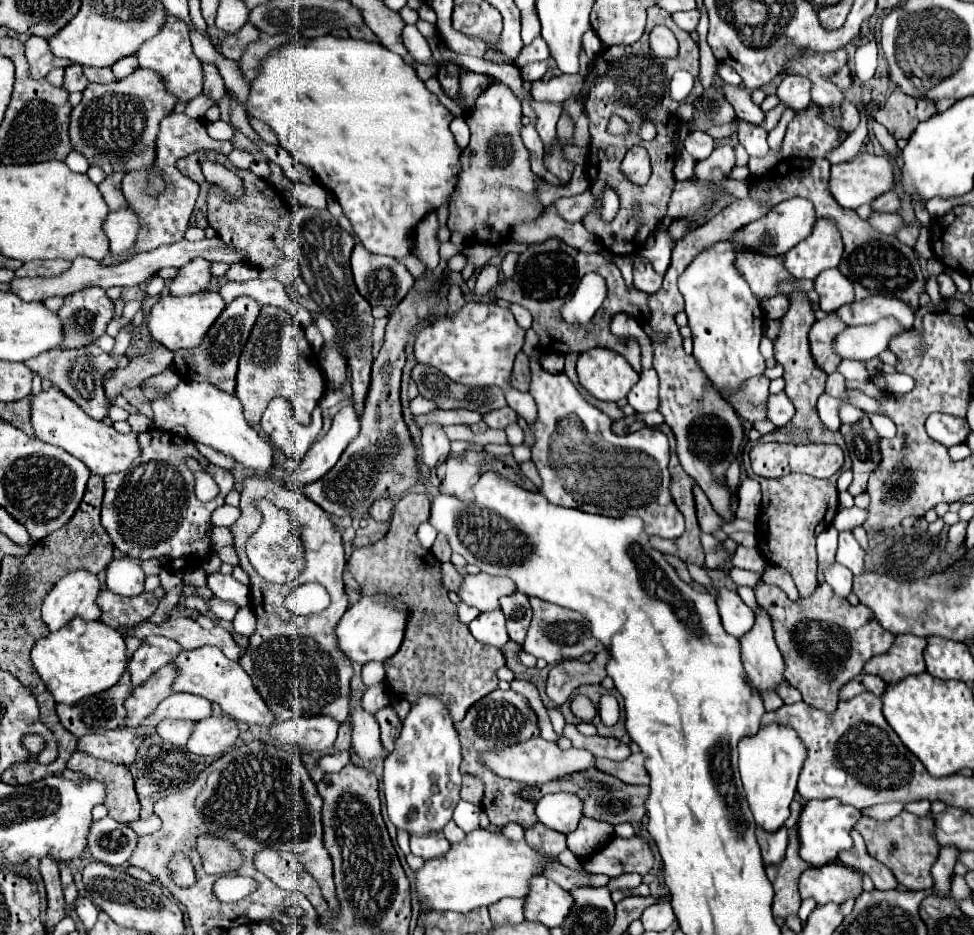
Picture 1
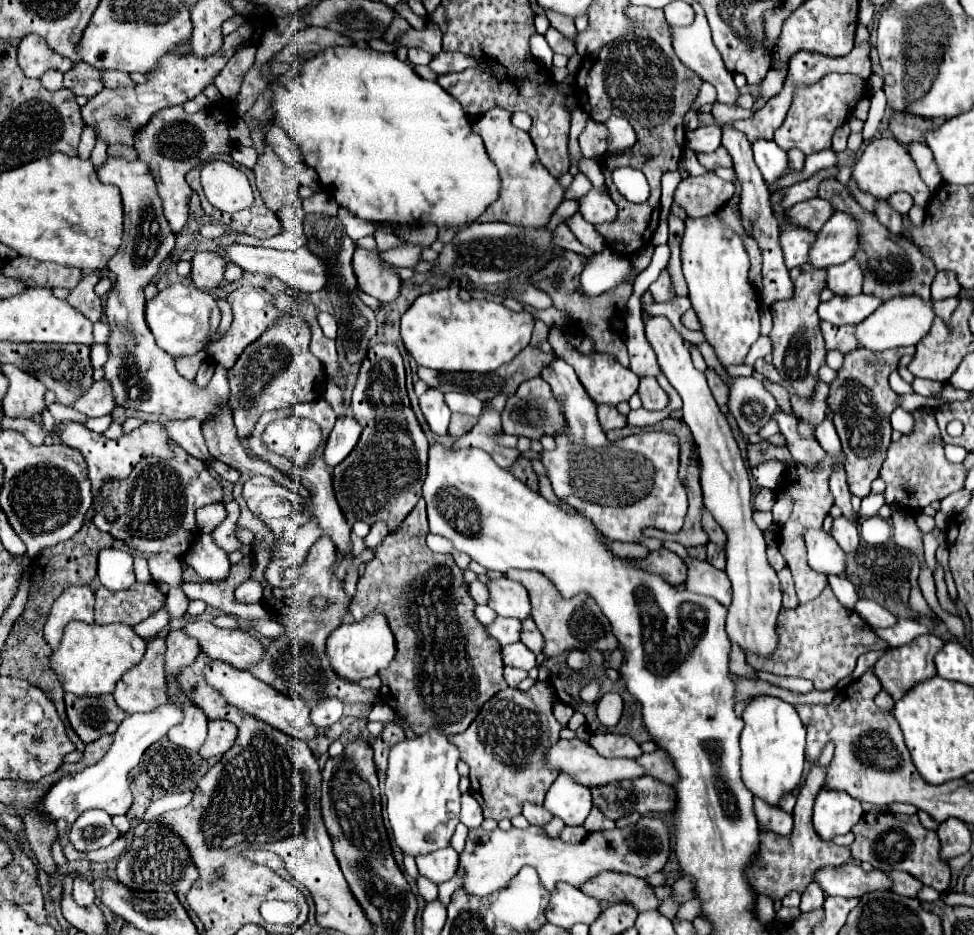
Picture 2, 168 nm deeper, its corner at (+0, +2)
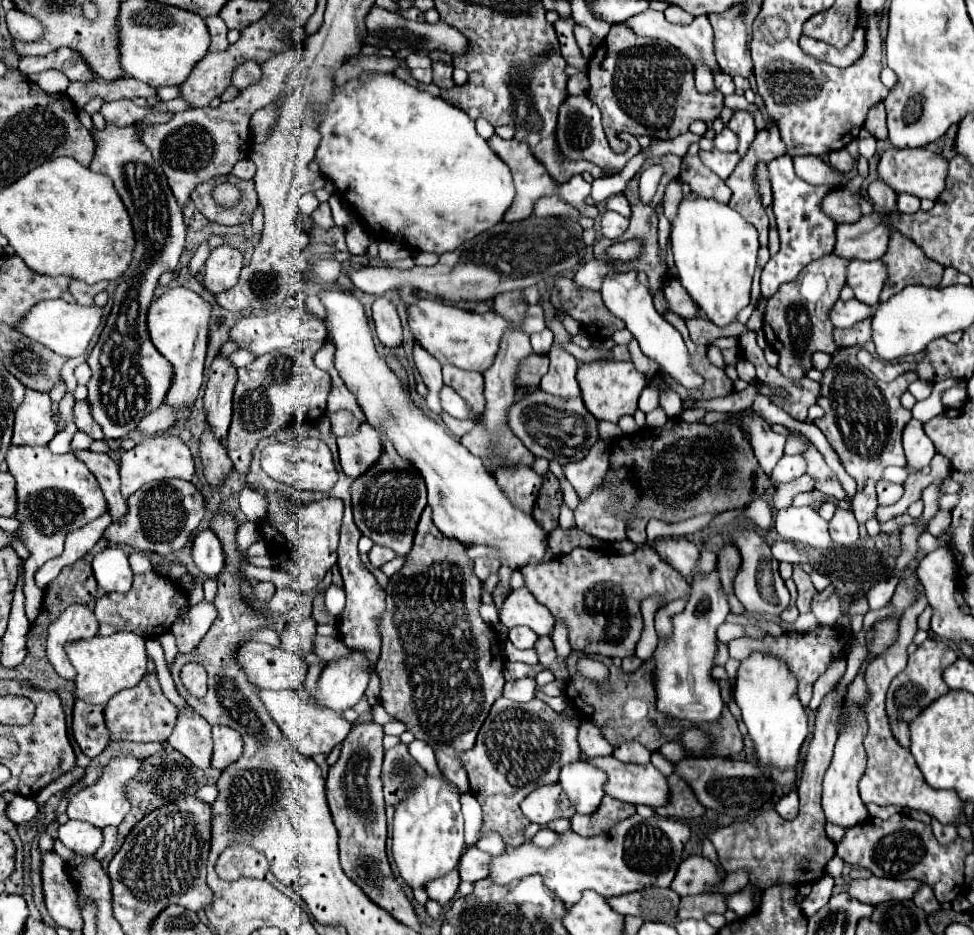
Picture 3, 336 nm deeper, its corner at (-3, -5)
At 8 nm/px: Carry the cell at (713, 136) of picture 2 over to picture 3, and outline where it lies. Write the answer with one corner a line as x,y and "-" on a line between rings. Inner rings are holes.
725,127
721,133
715,135
713,143
715,143
717,151
735,151
737,149
737,135

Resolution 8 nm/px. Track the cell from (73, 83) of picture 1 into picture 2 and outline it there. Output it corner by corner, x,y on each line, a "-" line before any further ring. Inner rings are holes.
78,62
72,70
68,70
64,74
64,88
72,90
76,96
82,94
86,98
92,98
94,94
98,94
104,88
102,70
90,66
86,62

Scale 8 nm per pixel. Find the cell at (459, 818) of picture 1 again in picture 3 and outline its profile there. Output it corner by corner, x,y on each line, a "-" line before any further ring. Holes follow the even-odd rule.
467,793
467,795
461,795
461,811
465,817
465,845
471,847
479,841
481,827
483,827
481,805
471,793

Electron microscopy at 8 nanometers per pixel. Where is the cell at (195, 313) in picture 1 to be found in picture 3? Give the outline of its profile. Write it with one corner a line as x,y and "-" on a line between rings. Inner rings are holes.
175,287
165,291
159,299
151,303
147,313
147,327
153,345
175,367
173,385
167,393
165,403
183,409
177,423
183,423
189,417
191,405
195,403
197,391
201,387
203,365
205,365
205,355
209,345
209,317
211,317
211,305
201,295
197,295
187,287

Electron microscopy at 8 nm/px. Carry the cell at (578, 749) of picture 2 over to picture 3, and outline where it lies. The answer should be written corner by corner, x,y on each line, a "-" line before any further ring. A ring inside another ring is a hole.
593,757
587,763
607,773
605,795
627,801
633,805
665,805
667,803
667,779
651,763
635,765
621,763
615,757

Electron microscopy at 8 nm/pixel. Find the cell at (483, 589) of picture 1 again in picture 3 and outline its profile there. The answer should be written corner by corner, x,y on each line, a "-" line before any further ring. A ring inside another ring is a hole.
525,587
511,591
499,609
499,621
509,629
525,625
537,635
549,635
555,623
553,615
541,603
537,603
537,599

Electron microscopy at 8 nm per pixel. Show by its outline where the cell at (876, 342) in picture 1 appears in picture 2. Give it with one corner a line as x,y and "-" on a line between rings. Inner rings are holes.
914,294
890,298
882,302
882,306
874,310
864,322
856,326
856,338
860,346
874,352
882,352
888,348
898,348
898,346
916,346
928,334
934,318
936,318
936,312
930,300
922,300
920,296
916,298

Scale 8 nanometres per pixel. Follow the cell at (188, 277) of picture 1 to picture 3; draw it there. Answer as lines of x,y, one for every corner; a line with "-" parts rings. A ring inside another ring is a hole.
225,245
217,247
211,251
209,259
205,261
201,285
213,295
223,293
237,283
241,267
243,267
243,257
237,249

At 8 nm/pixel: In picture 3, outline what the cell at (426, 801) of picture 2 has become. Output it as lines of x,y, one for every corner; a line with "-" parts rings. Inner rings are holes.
427,775
395,807
393,817
393,857
401,877
409,887
425,887
427,881
449,873
463,851
463,815
459,793
441,775

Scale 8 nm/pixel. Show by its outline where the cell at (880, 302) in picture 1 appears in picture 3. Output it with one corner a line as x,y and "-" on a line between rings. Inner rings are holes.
839,299
831,309
831,323
839,329
847,329
871,317
873,317
873,309
869,305
863,305
857,299
849,299
849,301

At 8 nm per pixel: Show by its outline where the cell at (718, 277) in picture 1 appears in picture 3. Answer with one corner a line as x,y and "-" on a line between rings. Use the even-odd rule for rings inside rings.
689,195
681,201
671,225
671,251
681,285
691,299
695,299
699,309
707,313
709,321
717,327
737,321
739,311
747,307
751,299
751,281
759,251
755,227
743,221
729,205

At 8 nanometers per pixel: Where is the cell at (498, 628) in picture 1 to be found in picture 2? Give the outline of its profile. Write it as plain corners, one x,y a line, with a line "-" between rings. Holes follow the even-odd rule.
496,618
494,624
490,624
488,632
502,644
512,644
520,640
520,630
522,630
522,622
518,618

